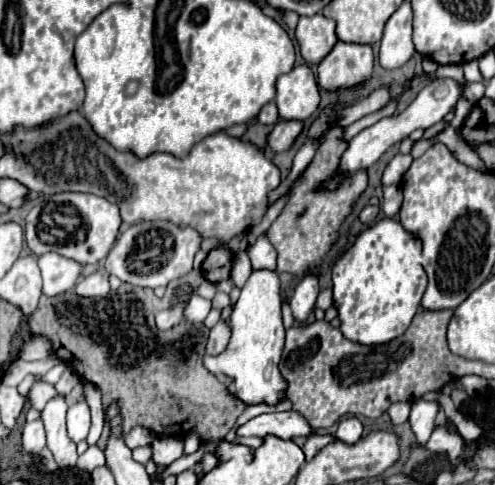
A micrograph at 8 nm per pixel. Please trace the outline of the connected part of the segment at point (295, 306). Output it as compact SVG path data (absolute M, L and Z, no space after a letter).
M305 276L297 286L295 286L295 292L293 292L293 298L289 302L291 306L291 312L293 312L293 318L295 322L305 322L309 318L309 314L313 312L315 308L315 300L317 300L317 294L319 294L319 280L315 276Z

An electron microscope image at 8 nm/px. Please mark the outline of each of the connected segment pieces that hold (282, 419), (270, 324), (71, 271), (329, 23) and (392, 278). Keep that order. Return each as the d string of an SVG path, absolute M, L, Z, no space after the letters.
M295 410L261 414L237 430L239 436L277 436L281 440L293 440L313 434L309 422Z
M253 270L241 296L233 306L229 326L231 338L227 348L217 356L205 356L203 366L215 376L229 376L233 382L229 392L247 406L267 404L275 406L285 398L287 382L281 376L279 360L285 344L285 328L281 322L281 292L279 274L275 270Z
M55 252L41 254L37 262L39 262L41 276L43 276L43 294L45 296L57 296L57 294L71 290L81 274L81 264L65 256L57 256Z
M315 14L311 18L301 16L295 38L301 48L301 56L307 64L319 64L337 44L335 34L335 22L331 18L325 18L323 14Z
M383 218L369 226L341 256L333 266L333 298L345 338L359 344L385 344L409 328L427 284L419 254L419 240L399 222Z

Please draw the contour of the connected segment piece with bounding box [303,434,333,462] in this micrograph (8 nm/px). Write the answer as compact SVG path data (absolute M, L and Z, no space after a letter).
M313 434L313 436L309 436L307 438L307 442L305 442L305 446L303 446L303 454L305 454L305 460L309 462L325 444L329 444L329 440L333 440L333 436L331 434L325 434L325 436L321 436L321 434Z

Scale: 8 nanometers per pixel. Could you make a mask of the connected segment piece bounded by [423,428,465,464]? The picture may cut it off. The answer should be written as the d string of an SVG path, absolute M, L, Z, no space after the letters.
M437 428L437 430L433 430L429 442L423 448L431 450L431 452L447 454L451 464L459 464L459 460L463 456L463 446L465 446L465 440L457 432L449 430L449 428Z

